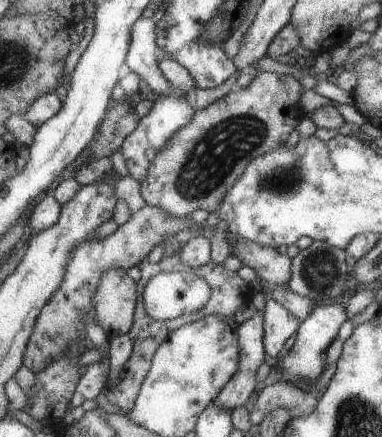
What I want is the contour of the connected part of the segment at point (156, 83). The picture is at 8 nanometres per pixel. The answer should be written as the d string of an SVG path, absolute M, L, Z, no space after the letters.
M140 17L132 27L132 45L126 55L126 64L158 96L176 95L176 97L187 99L186 93L178 91L160 72L158 65L156 65L158 53L156 21L153 18Z

